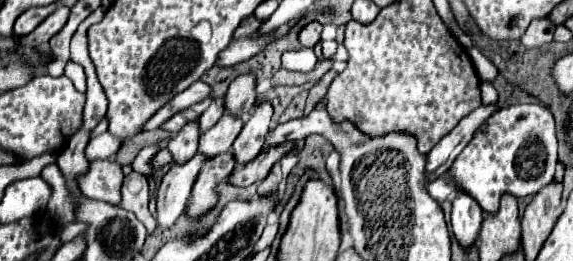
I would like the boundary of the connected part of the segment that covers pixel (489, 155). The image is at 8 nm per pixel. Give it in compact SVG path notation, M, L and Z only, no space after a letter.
M539 103L509 105L493 113L483 123L473 141L459 153L453 163L455 185L471 193L485 213L499 209L499 197L511 193L515 197L533 195L547 185L555 175L557 165L557 137L553 113Z

